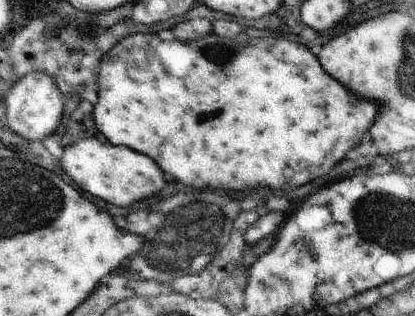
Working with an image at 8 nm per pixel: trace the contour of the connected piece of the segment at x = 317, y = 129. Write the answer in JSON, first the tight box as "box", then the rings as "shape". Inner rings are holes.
{"box":[93,28,380,192],"shape":[[[247,28],[249,36],[247,44],[241,44],[243,34],[235,40],[229,38],[219,38],[214,32],[207,35],[203,40],[193,40],[193,42],[163,42],[159,35],[151,33],[135,33],[129,35],[122,41],[119,41],[113,48],[107,51],[102,58],[102,64],[98,76],[97,83],[99,85],[98,100],[93,109],[93,118],[96,129],[105,135],[107,141],[114,145],[125,145],[141,154],[151,156],[167,174],[175,176],[179,182],[199,188],[199,190],[211,190],[215,188],[215,192],[219,192],[217,188],[225,188],[231,192],[247,192],[255,186],[267,186],[267,188],[281,188],[281,186],[291,186],[293,190],[317,180],[319,176],[325,176],[335,168],[343,158],[347,158],[347,152],[360,144],[363,138],[367,138],[367,132],[374,123],[380,108],[378,103],[370,99],[353,98],[349,96],[349,92],[335,82],[333,78],[329,78],[329,74],[325,74],[321,70],[319,60],[305,48],[299,44],[291,44],[287,40],[255,40],[255,28]],[[285,168],[291,168],[295,174],[291,178],[283,176]]]}

